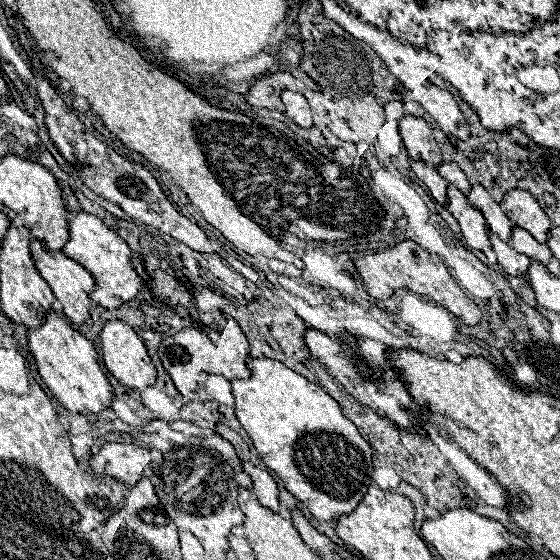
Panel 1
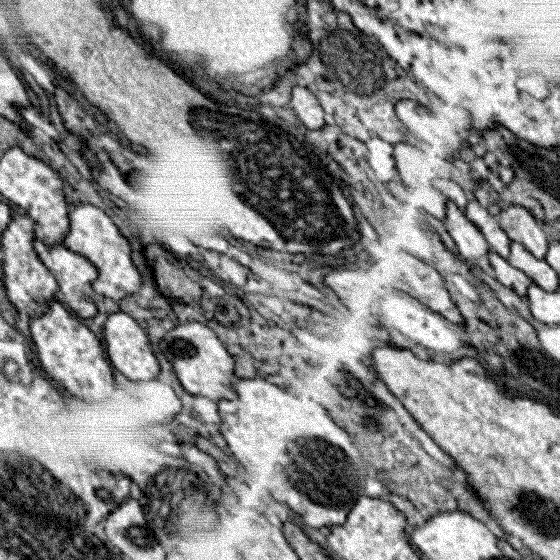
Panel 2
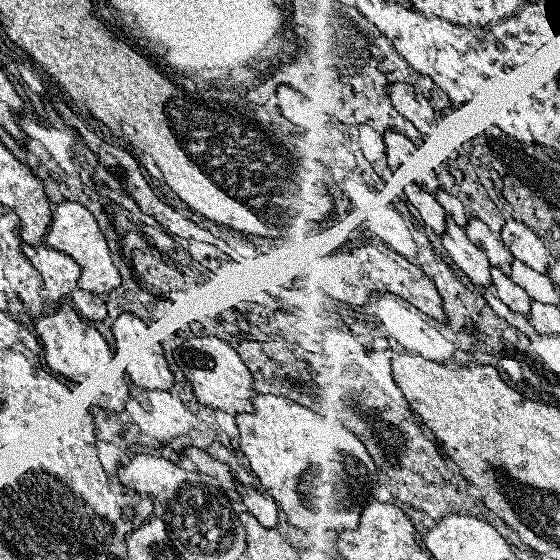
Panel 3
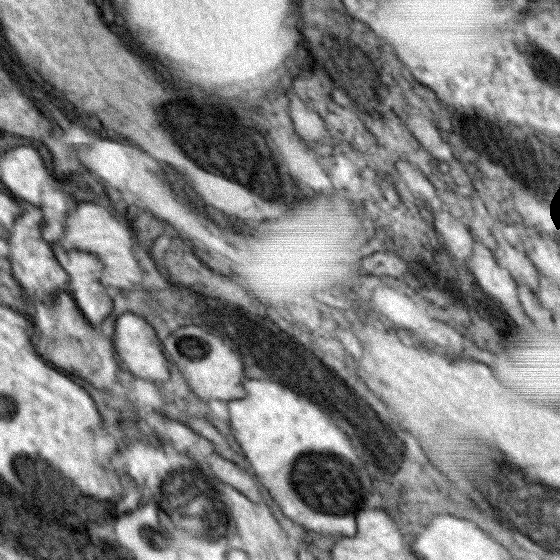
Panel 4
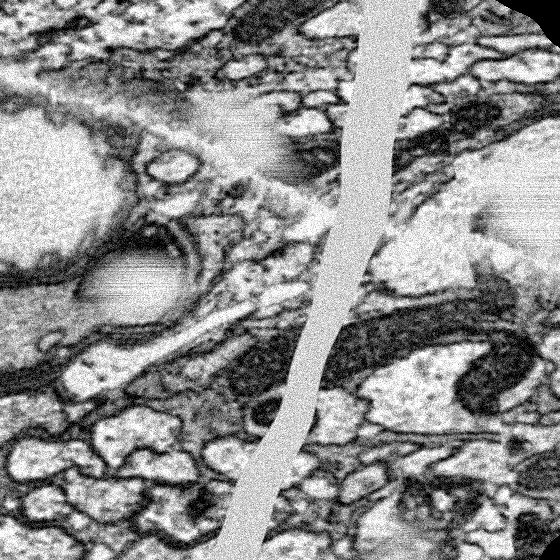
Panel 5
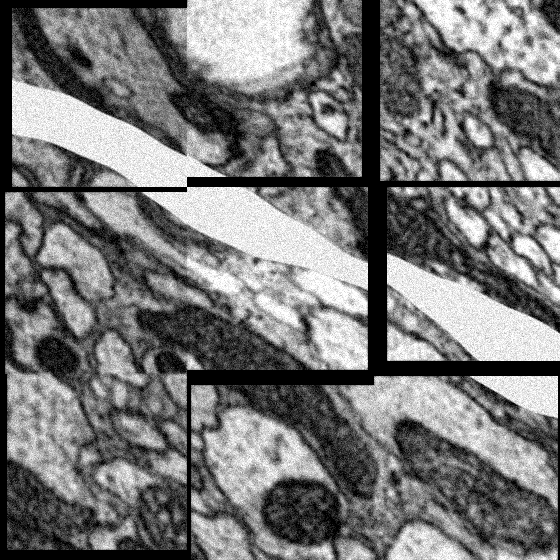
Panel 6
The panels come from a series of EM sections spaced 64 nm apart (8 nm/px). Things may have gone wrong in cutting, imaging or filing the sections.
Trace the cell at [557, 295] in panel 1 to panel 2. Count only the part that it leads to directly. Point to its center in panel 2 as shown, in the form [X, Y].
[552, 308]

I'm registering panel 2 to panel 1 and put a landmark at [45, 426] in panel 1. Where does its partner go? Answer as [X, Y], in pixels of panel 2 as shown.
[51, 418]

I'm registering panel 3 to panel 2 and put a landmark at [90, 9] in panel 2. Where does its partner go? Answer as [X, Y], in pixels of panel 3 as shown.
[72, 0]

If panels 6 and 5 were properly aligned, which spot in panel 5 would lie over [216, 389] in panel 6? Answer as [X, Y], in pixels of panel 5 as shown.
[337, 390]

